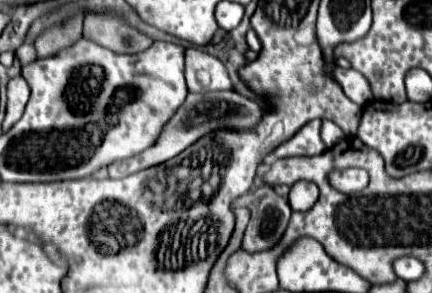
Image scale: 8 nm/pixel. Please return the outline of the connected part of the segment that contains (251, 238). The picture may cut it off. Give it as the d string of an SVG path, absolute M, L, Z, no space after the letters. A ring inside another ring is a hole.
M261 185L255 193L249 193L245 201L245 207L251 211L251 221L245 229L241 249L247 253L265 251L281 239L291 217L291 207L269 185Z

